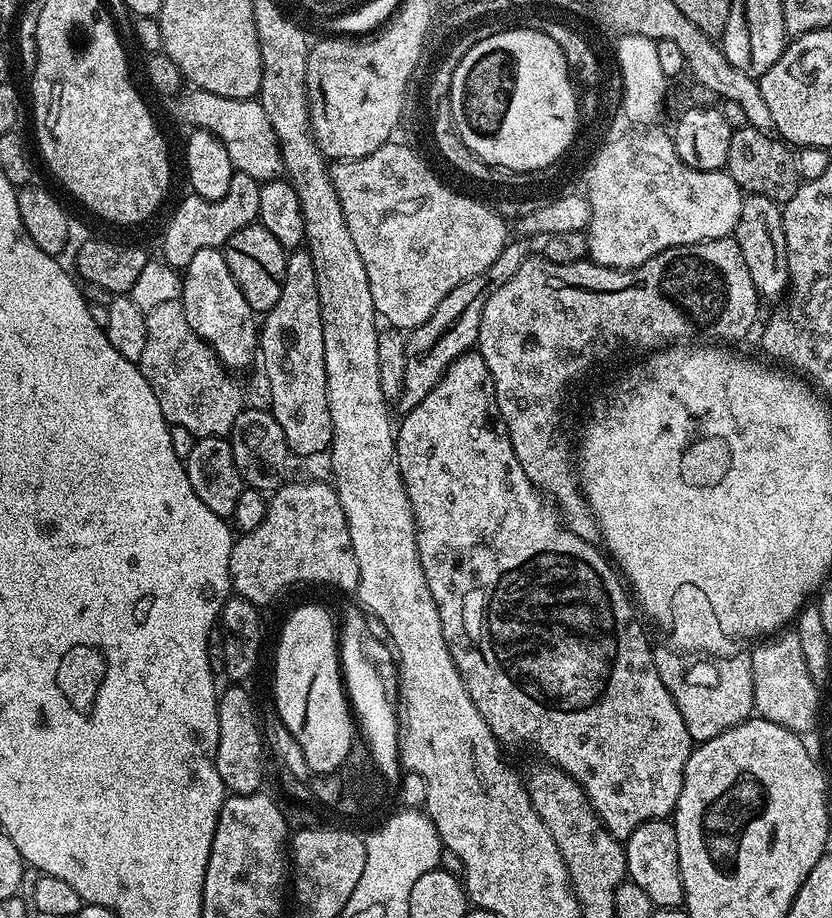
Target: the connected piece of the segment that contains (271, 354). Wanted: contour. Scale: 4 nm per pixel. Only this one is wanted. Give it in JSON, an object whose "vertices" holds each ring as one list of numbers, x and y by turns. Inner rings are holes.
{"vertices":[[295,249,287,257,282,295,263,317,258,352,262,360,264,356,264,372,268,375,268,392,272,395,270,411,282,428,289,453,316,456,332,443,318,284,307,249]]}

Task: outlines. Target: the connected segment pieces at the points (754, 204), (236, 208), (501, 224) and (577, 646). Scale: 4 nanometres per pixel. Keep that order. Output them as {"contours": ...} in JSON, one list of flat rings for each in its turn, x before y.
{"contours":[[[745,195,742,202,742,214,738,218,734,238,738,242,738,250,742,250,746,270,750,270,750,278,754,278,757,293,765,301,776,300,780,295,783,297,789,291,790,285,784,213,781,205,774,203,770,198]],[[233,171,230,178,230,190,217,200,207,200,195,194,188,197,176,208,176,213,168,220,168,229,164,232,164,255,166,263,177,270,187,268,190,258,198,250,211,248,223,249,224,243,238,230,257,223,258,194,261,181,250,178,250,174]],[[396,143,384,144,378,150,374,150,374,154,363,156,357,160,335,161,331,165,330,171,334,190,338,194,342,206,342,214,346,218,346,226,350,230,350,238,354,238,354,246,358,249,358,255,362,257,362,266,366,266,366,278,370,278,370,298,374,298,377,317,385,325,401,330,411,330,422,326,422,322,426,322,426,318,430,318,430,314,434,314,438,302,442,302,442,298,446,298,446,294,450,294,450,290,454,290,454,286,458,286,464,280,474,278,474,274,482,274,482,270,486,270,486,266,490,266,490,262,494,262,494,258,498,258,498,254,502,254,505,244,509,243,510,236,508,236,507,228,509,225,503,216,500,216,499,213,492,216,492,210,484,212,484,208,476,208,476,204,468,204,468,200,456,200,456,196,452,196,452,192,444,192,444,188,440,188,440,184,436,184,436,180,432,180,432,176,428,176,428,172,424,172,424,168,420,168,420,164,416,164,416,156,412,156,416,148,408,144]],[[478,350,463,352,444,371,434,390,430,390,430,394,426,394,426,398,422,398,422,402,418,402,414,410,403,413,402,419,404,421,401,424,399,421,395,429,396,461,414,514,418,558,422,562,430,594,438,606,442,634,454,658,454,666,474,706,478,706,478,714,486,718,486,726,490,726,501,745,533,744,544,755,543,759,547,763,569,772,582,786,593,810,615,840,627,841,628,836,634,834,638,826,642,826,642,822,671,817,682,794,686,762,694,747,694,742,686,730,686,722,682,722,682,714,678,714,678,706,670,690,666,690,662,678,658,678,649,634,644,625,634,618,630,592,625,581,618,575,609,557,596,544,578,538,578,534,571,532,562,523,558,512,556,517,555,510,543,500,545,497,541,489,535,488,530,478,526,478,526,470,518,466,518,458,514,454,514,446,506,430,506,422,498,410,494,382,490,378,490,370,482,354]]]}

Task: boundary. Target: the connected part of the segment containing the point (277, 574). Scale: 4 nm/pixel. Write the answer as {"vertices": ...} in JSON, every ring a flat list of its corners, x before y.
{"vertices":[[312,480,309,484,281,483,271,493,266,518,262,518,262,526,253,532,245,532,233,543,230,554,230,578,232,592,259,605,276,591,276,588,297,577,319,577,320,580,335,581,345,587,358,586,358,558,354,558,354,546,350,542,350,530,346,522,346,514,340,505,340,499,331,483,323,484,320,480]]}

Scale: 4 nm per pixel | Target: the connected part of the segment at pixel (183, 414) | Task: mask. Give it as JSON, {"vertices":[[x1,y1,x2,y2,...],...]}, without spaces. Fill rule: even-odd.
{"vertices":[[179,300,165,302,146,313,146,347,138,367,150,382,169,426,182,426,194,437,227,437,245,407,244,396,232,377,235,375,225,368,216,351,190,330]]}

